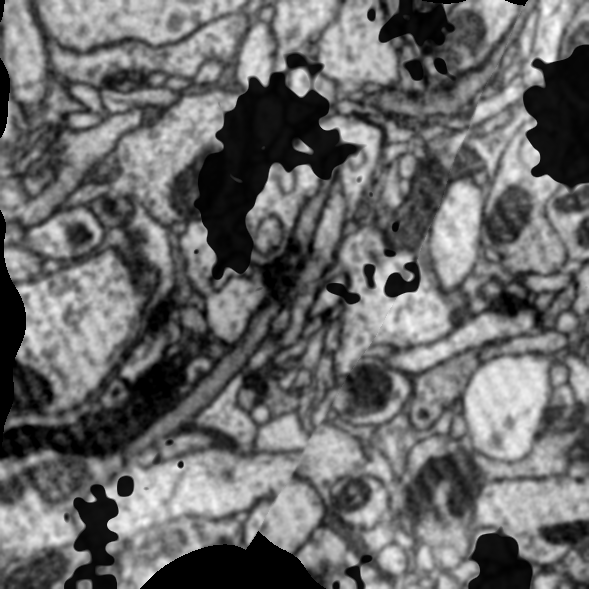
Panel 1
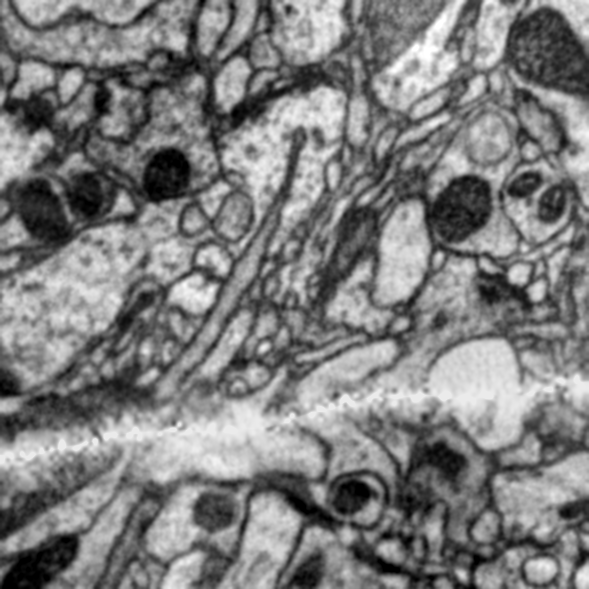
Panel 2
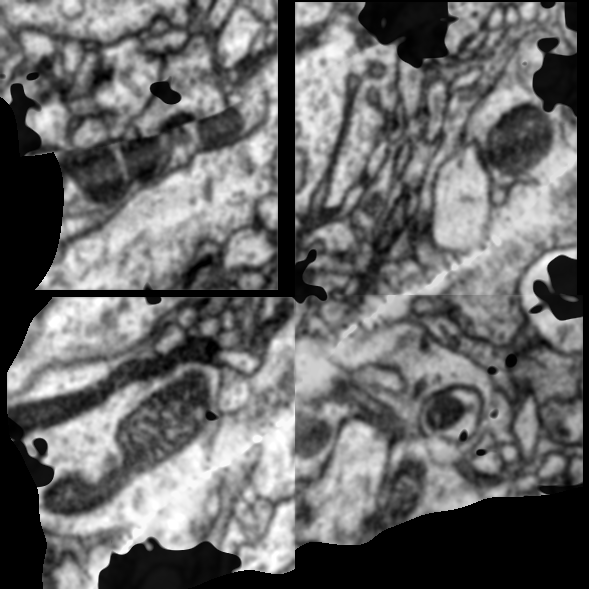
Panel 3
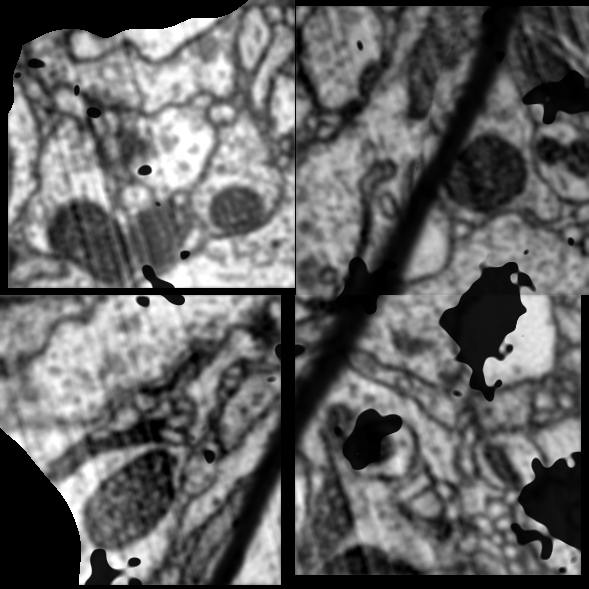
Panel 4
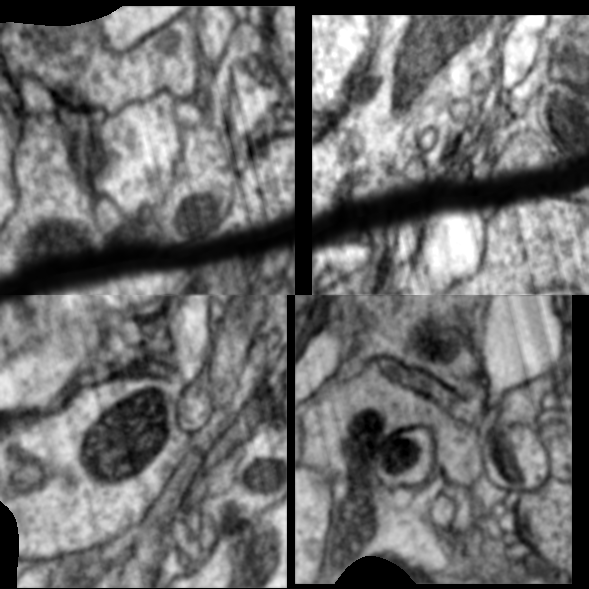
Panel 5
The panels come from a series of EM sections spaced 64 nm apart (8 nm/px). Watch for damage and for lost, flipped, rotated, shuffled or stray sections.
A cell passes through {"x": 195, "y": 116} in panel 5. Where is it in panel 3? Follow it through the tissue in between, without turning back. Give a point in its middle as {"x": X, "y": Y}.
{"x": 174, "y": 40}

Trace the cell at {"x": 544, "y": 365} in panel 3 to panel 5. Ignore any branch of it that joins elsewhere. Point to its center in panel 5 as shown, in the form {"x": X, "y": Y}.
{"x": 524, "y": 405}

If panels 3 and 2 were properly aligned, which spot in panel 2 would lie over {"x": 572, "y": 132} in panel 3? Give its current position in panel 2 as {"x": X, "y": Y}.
{"x": 513, "y": 204}

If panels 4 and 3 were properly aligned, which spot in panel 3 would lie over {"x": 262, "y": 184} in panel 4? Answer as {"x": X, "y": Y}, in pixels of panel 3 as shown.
{"x": 208, "y": 107}

